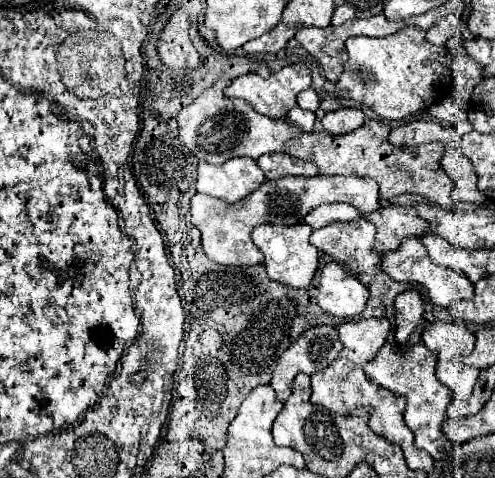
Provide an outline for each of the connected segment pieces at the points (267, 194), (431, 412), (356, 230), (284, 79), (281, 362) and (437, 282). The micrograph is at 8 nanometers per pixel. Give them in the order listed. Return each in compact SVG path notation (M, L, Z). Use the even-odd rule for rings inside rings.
M285 176L279 180L265 180L255 192L243 200L229 204L207 194L191 198L191 222L203 236L203 252L211 260L225 266L253 266L263 262L263 254L251 240L251 232L259 224L299 224L313 208L331 202L345 202L357 208L363 216L381 208L379 186L371 178L359 176Z
M385 342L383 348L377 352L377 356L363 366L363 370L373 382L407 398L405 422L415 434L415 446L425 450L431 458L439 460L447 456L449 448L453 446L441 432L441 422L447 418L447 410L453 394L445 384L437 380L435 366L437 366L437 354L427 350L425 344L415 344L407 350L399 350L397 344Z
M365 218L351 222L335 222L313 230L311 244L329 254L333 260L349 266L353 272L369 272L379 260L381 254L371 252L375 242L375 226Z
M297 62L297 64L289 64L285 68L281 68L279 72L273 72L269 78L261 78L259 74L245 74L245 76L239 76L235 78L227 88L225 88L225 94L229 98L241 98L241 100L247 100L257 112L261 114L267 114L271 118L285 118L287 112L291 108L297 106L295 102L295 96L305 90L305 88L311 88L311 70L303 64L303 62Z
M313 326L309 330L305 330L277 360L277 366L271 374L271 386L273 390L277 392L277 398L281 402L285 402L291 394L291 382L293 382L293 376L297 376L299 372L303 374L313 374L313 372L319 372L323 368L327 368L335 358L337 354L343 350L343 344L339 340L339 334L333 326ZM311 370L311 372L307 372Z
M405 238L397 250L383 254L381 266L397 282L415 282L415 284L425 286L431 302L437 306L443 306L443 308L449 308L455 300L473 296L473 284L469 282L469 278L455 268L443 268L439 264L433 264L433 260L429 258L429 254L423 248L419 238Z

